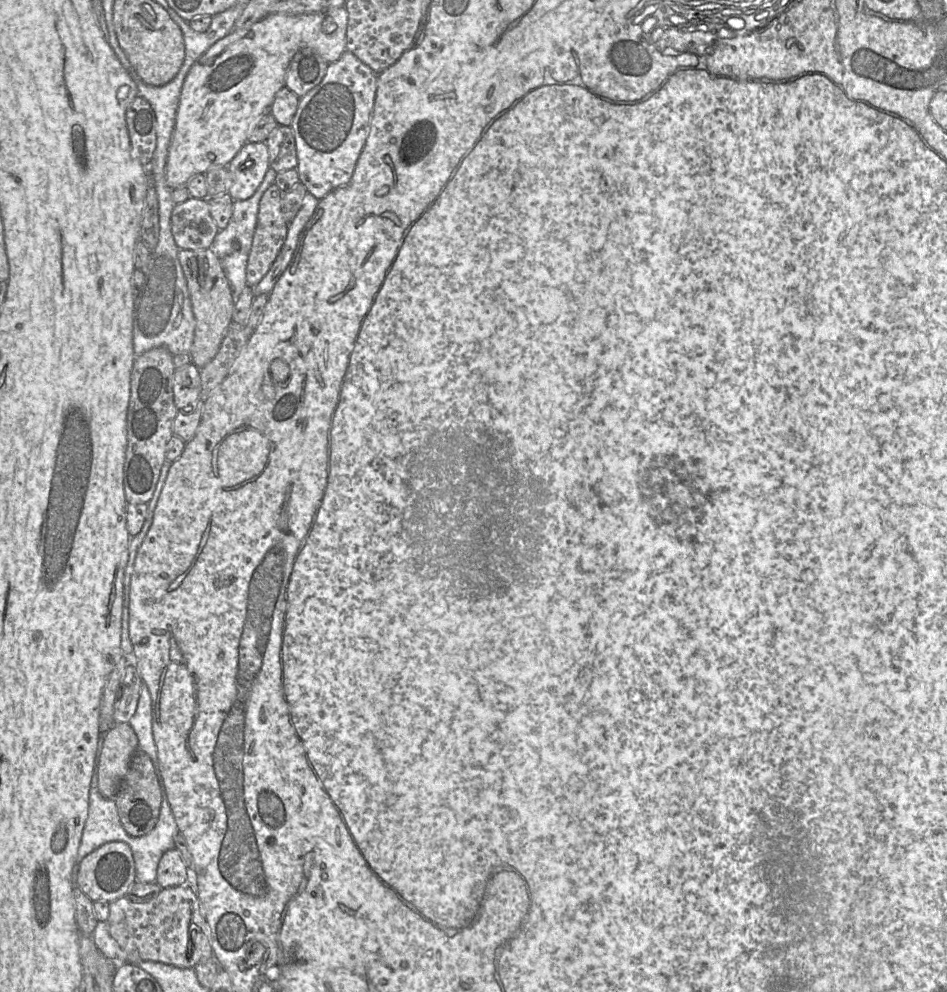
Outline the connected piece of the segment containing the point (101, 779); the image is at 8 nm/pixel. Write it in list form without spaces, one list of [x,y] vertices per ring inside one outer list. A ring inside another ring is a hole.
[[[129,723],[113,724],[107,733],[101,734],[104,735],[104,742],[98,764],[98,790],[102,797],[115,800],[118,787],[138,750],[138,738]]]

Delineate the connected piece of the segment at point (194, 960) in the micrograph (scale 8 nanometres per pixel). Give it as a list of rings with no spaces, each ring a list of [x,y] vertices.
[[[192,883],[164,888],[149,902],[135,903],[124,896],[111,902],[109,906],[109,933],[127,954],[128,963],[154,961],[193,968],[214,957],[210,928]]]

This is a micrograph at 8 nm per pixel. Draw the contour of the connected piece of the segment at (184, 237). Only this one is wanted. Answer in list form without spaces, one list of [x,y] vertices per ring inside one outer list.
[[[192,197],[175,205],[171,215],[171,230],[181,250],[208,249],[219,232],[210,214],[209,201]]]

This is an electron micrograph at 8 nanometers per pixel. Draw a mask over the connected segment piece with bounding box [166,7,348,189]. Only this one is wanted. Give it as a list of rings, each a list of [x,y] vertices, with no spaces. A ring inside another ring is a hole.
[[[338,7],[334,9],[326,9],[315,14],[302,14],[302,15],[284,15],[272,13],[265,18],[252,24],[244,29],[233,29],[224,38],[213,44],[190,68],[182,87],[179,106],[176,115],[176,123],[173,130],[171,144],[169,148],[167,164],[166,164],[166,183],[171,189],[186,186],[188,181],[197,174],[205,174],[209,169],[228,166],[235,155],[240,151],[244,144],[248,142],[250,132],[256,122],[265,114],[270,112],[270,107],[274,101],[277,92],[285,86],[286,74],[290,65],[291,59],[295,53],[302,48],[311,48],[315,50],[326,62],[333,63],[337,61],[342,54],[346,51],[346,34],[348,28],[348,12],[345,7]],[[328,16],[337,25],[334,32],[326,34],[322,30],[322,24],[325,17]],[[209,154],[214,154],[215,159],[211,161],[208,157]]]

